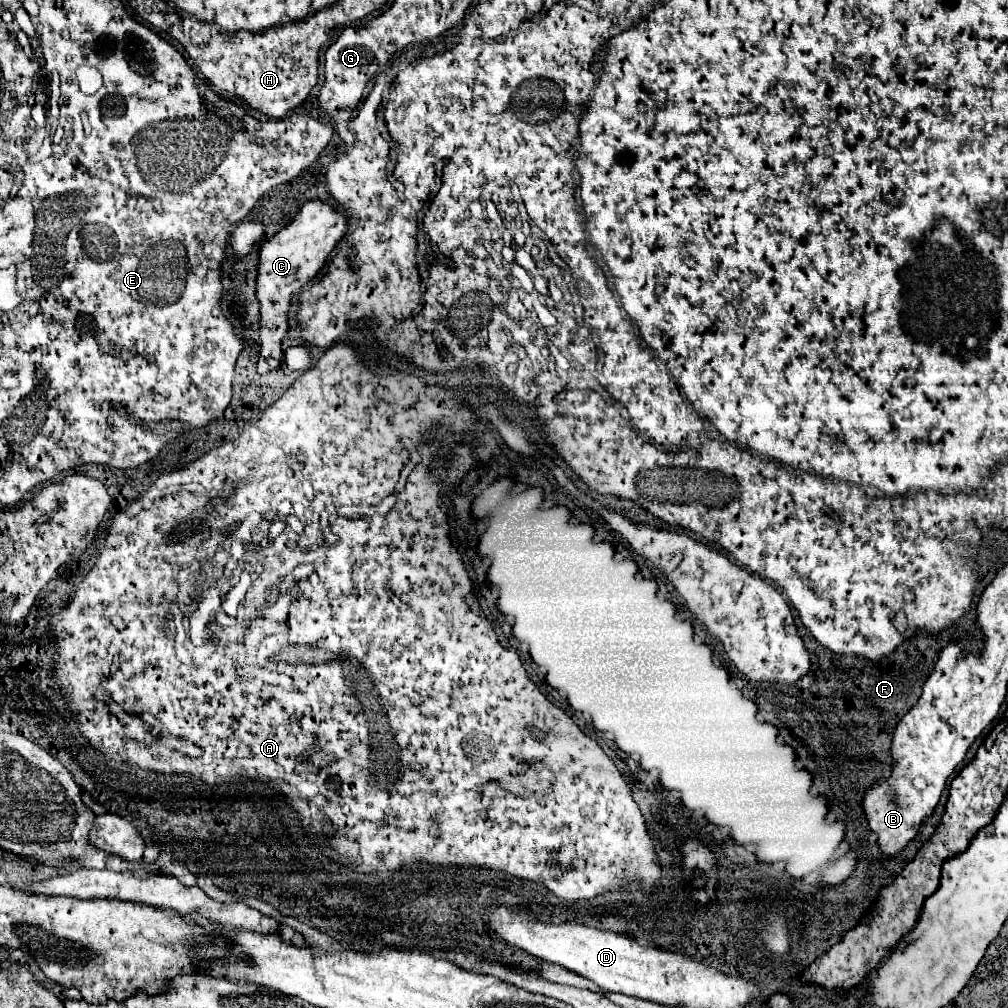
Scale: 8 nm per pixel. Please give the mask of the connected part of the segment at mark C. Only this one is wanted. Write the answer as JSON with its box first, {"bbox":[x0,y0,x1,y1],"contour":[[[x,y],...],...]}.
{"bbox":[256,200,348,374],"contour":[[[310,200],[302,206],[290,226],[280,230],[276,236],[264,240],[258,248],[258,276],[256,276],[256,298],[260,304],[260,354],[256,372],[268,374],[280,366],[282,338],[288,332],[286,312],[290,308],[292,294],[306,286],[346,232],[348,220],[320,200]]]}

